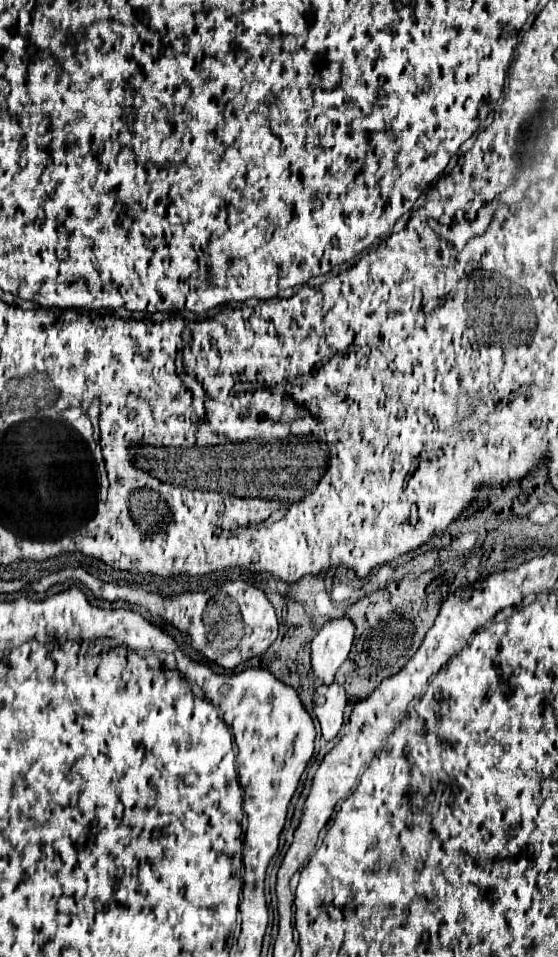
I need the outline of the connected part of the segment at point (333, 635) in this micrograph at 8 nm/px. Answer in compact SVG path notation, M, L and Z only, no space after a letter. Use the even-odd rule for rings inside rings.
M338 617L324 623L312 639L312 669L320 683L332 683L336 669L350 653L354 639L354 623L348 617Z

